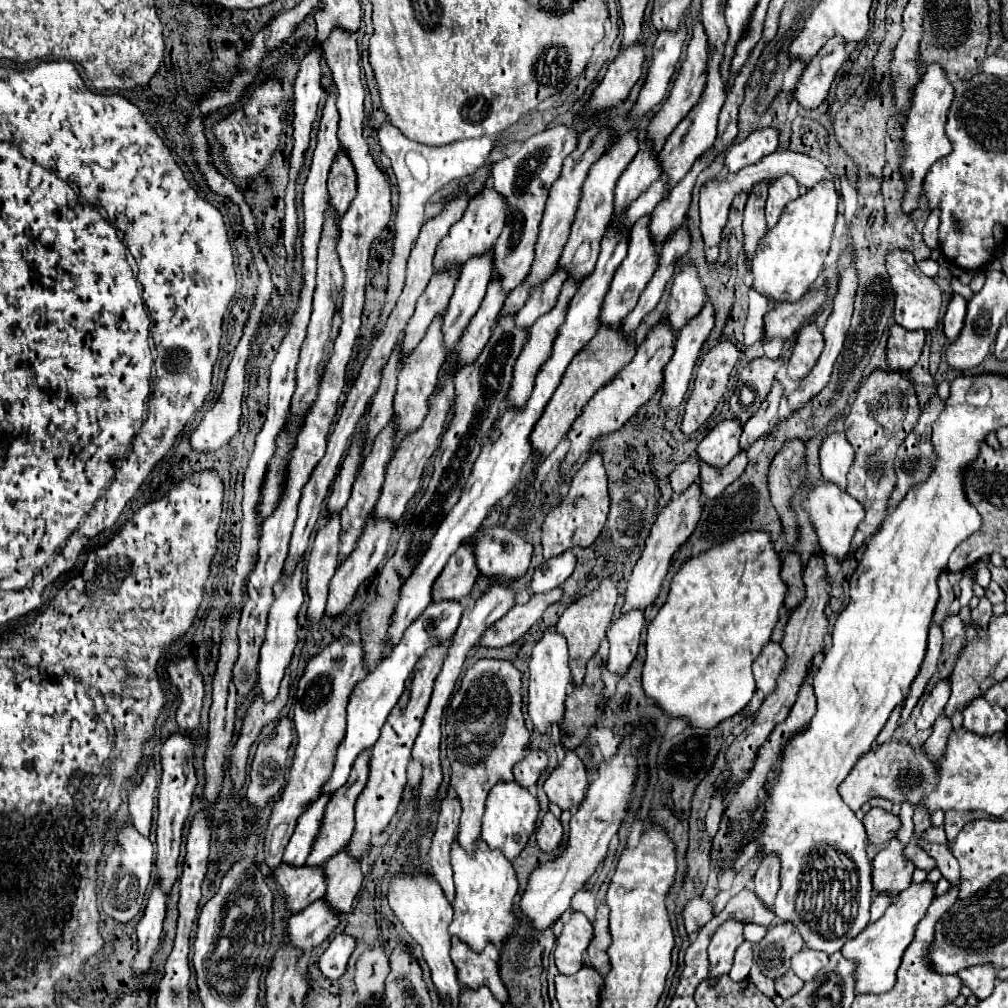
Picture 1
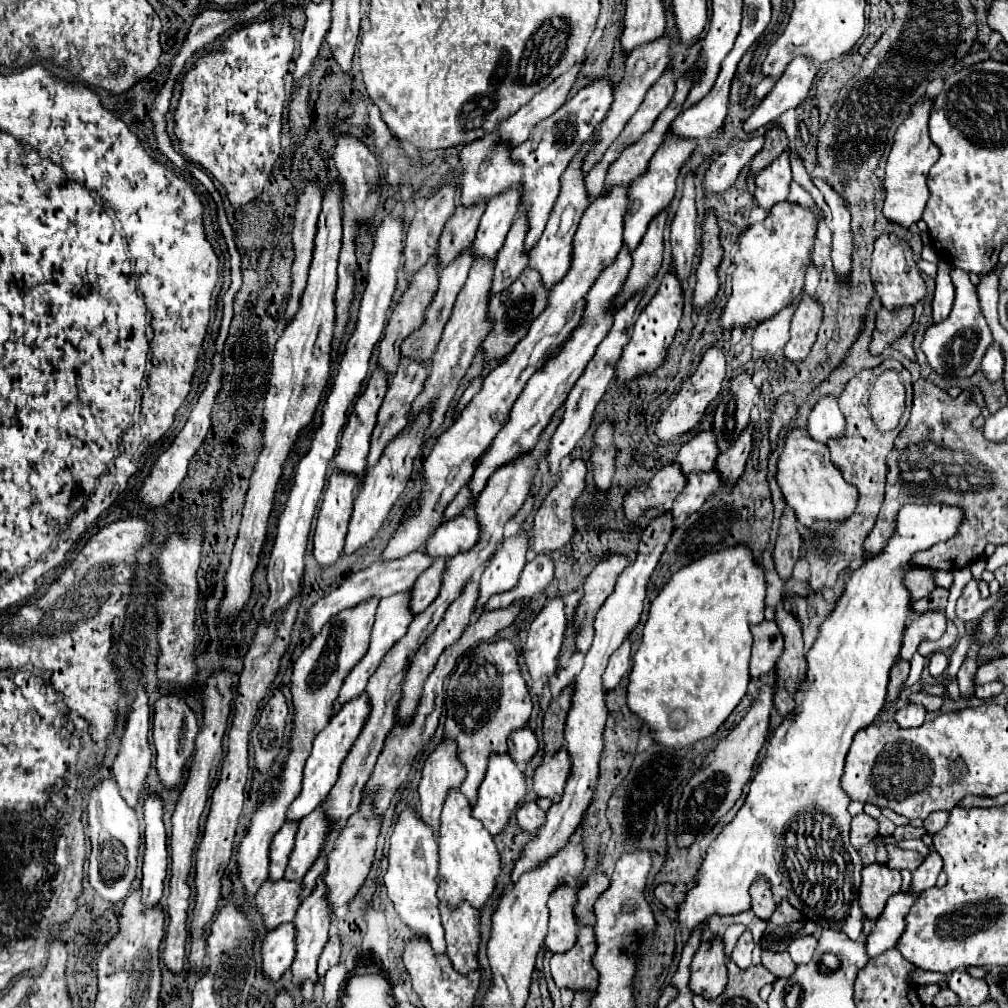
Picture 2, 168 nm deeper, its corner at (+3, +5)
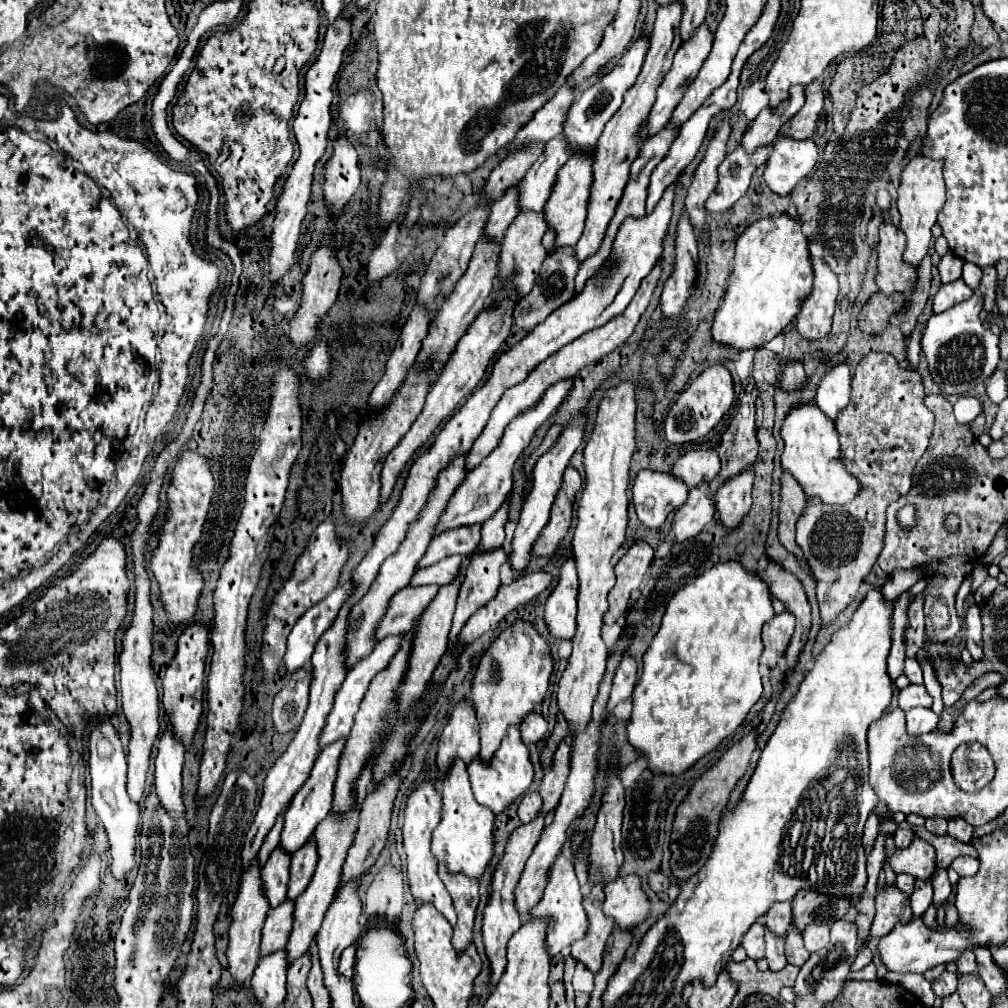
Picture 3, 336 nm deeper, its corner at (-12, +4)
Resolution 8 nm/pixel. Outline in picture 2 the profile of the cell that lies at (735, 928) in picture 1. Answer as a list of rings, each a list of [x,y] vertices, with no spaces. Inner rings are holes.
[[[715,938],[713,942],[707,944],[701,942],[691,962],[691,978],[689,978],[691,992],[707,1000],[713,1000],[725,990],[725,984],[727,984],[727,968],[721,938]]]

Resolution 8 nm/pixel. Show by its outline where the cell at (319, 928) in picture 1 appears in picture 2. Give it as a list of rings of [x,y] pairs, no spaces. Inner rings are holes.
[[[291,922],[271,930],[261,944],[261,970],[265,978],[279,980],[295,956],[295,926]]]

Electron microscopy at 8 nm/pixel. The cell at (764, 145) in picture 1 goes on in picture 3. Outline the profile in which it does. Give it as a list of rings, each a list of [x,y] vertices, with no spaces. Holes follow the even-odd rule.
[[[738,147],[728,153],[718,167],[718,185],[708,197],[706,209],[712,213],[730,209],[746,193],[752,173],[756,171],[756,167],[766,163],[768,153],[770,147],[758,147],[756,153],[746,153],[742,147]]]

